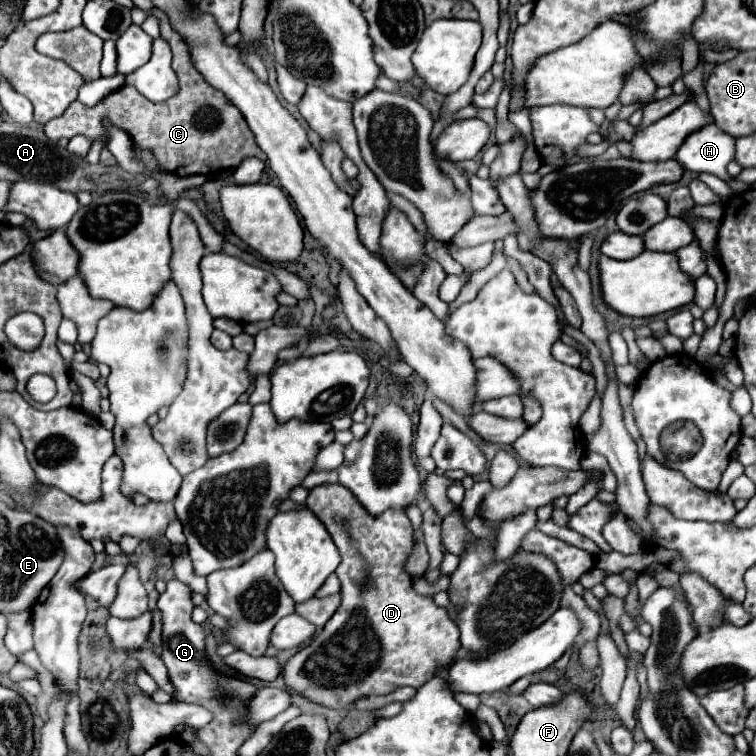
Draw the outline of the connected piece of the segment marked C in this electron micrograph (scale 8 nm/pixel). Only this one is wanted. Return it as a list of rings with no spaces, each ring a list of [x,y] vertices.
[[[153,8],[153,14],[161,20],[161,36],[167,40],[173,52],[173,68],[181,84],[179,94],[163,104],[155,104],[143,98],[133,86],[123,86],[91,108],[75,100],[59,118],[53,118],[43,126],[45,136],[57,142],[59,138],[73,138],[81,134],[89,142],[95,140],[105,142],[103,120],[109,120],[113,126],[125,130],[133,138],[135,148],[149,150],[155,162],[165,172],[169,174],[175,172],[175,176],[217,174],[229,168],[237,168],[239,162],[247,156],[257,156],[261,160],[267,160],[265,152],[257,148],[255,136],[247,126],[243,114],[219,90],[213,90],[195,70],[187,44],[175,30],[171,30],[167,16],[157,8]]]

